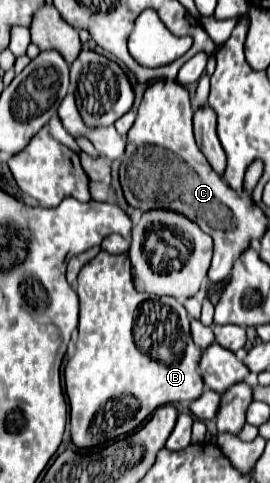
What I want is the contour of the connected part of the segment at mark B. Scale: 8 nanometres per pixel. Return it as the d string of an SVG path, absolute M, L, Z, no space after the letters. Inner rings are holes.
M101 251L91 259L79 273L77 295L79 335L75 353L65 361L63 371L71 407L71 441L75 447L89 449L123 439L157 407L193 401L203 393L205 385L197 369L199 349L189 335L185 309L173 299L137 293L127 253L109 255ZM165 315L169 317L161 323L159 317Z

